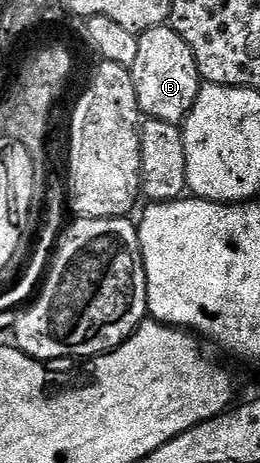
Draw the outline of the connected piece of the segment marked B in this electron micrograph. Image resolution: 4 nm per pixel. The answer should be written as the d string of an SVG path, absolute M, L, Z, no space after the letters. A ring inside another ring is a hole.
M172 26L147 29L137 36L139 54L135 57L135 65L131 69L135 81L135 97L139 97L139 109L142 116L168 123L184 124L191 113L191 105L195 105L195 97L199 97L203 80L195 65L195 57L174 31Z

